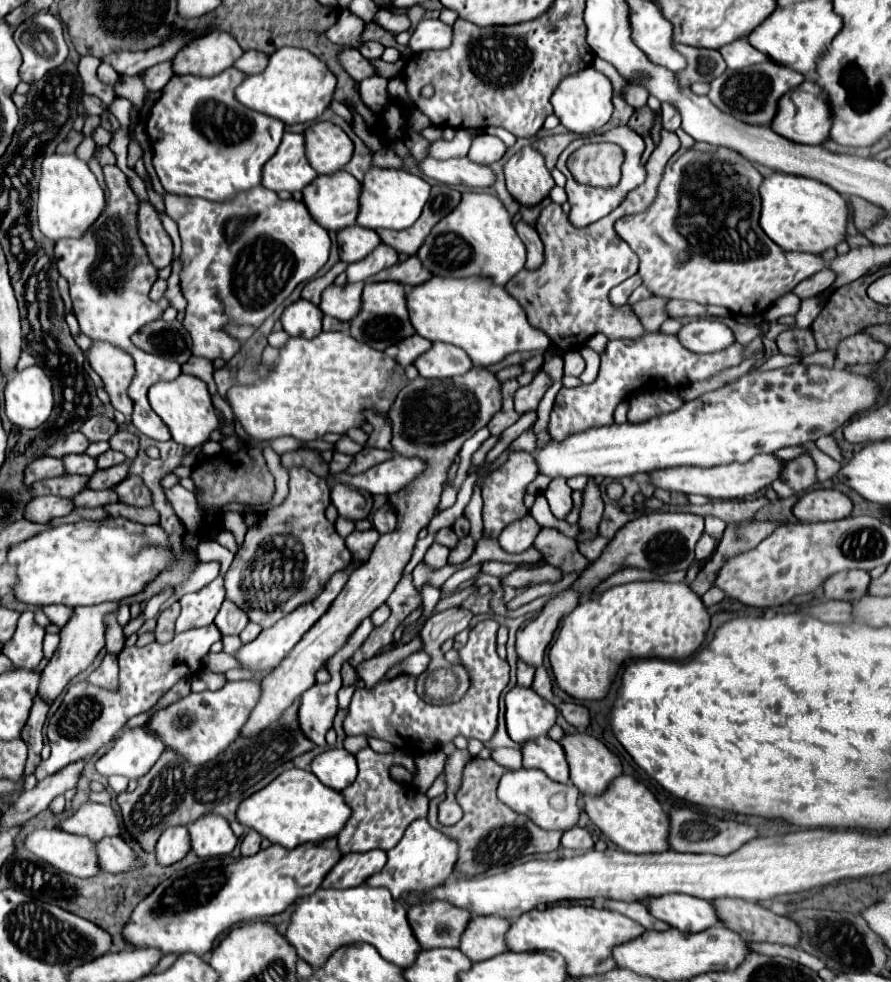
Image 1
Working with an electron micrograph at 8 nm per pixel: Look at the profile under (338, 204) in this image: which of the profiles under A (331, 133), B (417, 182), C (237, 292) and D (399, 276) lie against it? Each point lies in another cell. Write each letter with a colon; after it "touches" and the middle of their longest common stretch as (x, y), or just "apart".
A: touches (330, 173)
B: touches (358, 202)
C: touches (313, 217)
D: apart

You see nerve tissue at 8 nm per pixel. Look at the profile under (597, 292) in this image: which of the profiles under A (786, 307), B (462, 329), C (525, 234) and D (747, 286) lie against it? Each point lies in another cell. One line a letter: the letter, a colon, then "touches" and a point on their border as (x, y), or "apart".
A: apart
B: touches (526, 316)
C: touches (543, 248)
D: touches (640, 212)

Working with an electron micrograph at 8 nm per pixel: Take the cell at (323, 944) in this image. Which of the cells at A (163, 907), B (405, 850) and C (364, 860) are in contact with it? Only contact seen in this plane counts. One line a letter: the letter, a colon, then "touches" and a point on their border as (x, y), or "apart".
A: touches (309, 895)
B: touches (386, 889)
C: touches (341, 889)

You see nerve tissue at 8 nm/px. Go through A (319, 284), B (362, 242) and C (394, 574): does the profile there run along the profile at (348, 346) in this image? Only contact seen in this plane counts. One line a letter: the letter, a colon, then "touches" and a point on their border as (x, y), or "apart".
A: apart
B: apart
C: touches (396, 396)

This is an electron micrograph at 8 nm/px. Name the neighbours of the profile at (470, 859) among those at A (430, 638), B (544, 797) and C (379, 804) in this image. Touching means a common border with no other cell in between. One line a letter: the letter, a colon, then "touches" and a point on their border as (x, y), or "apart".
A: apart
B: touches (518, 812)
C: touches (428, 809)

